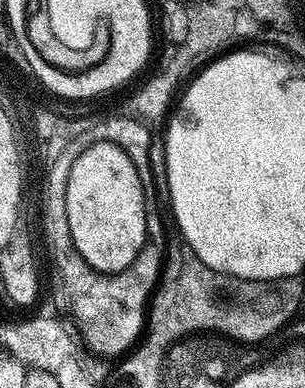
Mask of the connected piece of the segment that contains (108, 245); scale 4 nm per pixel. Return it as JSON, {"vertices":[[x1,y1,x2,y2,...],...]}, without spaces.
{"vertices":[[97,141,80,154,69,173,65,203,73,245,89,266,101,273,123,271,143,251,149,240,146,198,137,167,115,143]]}

